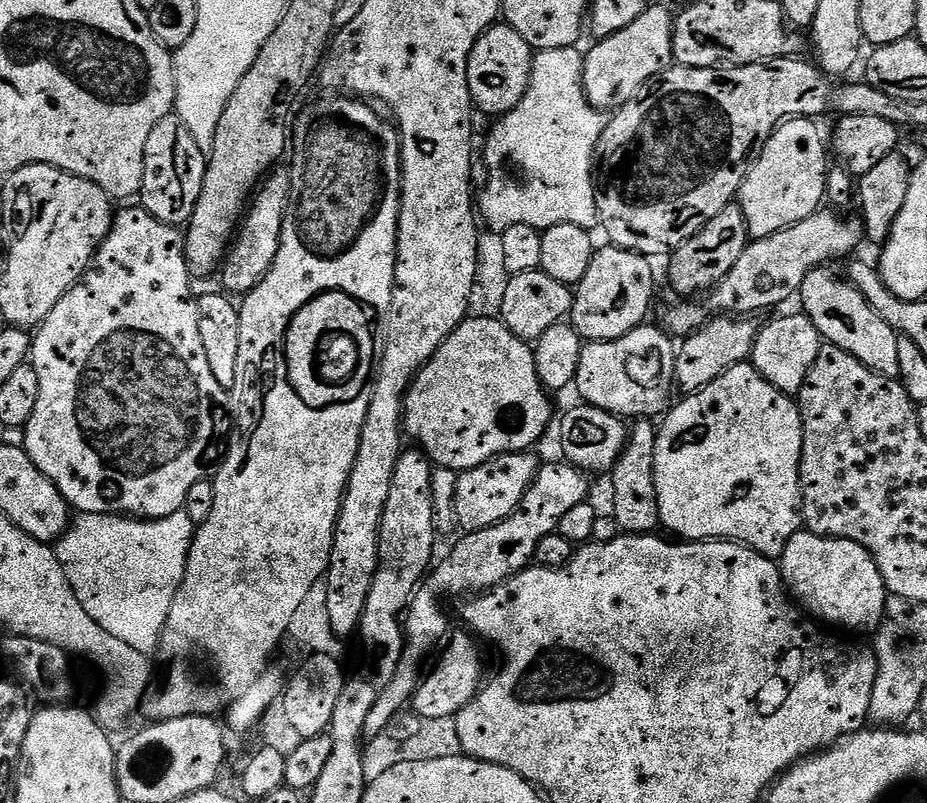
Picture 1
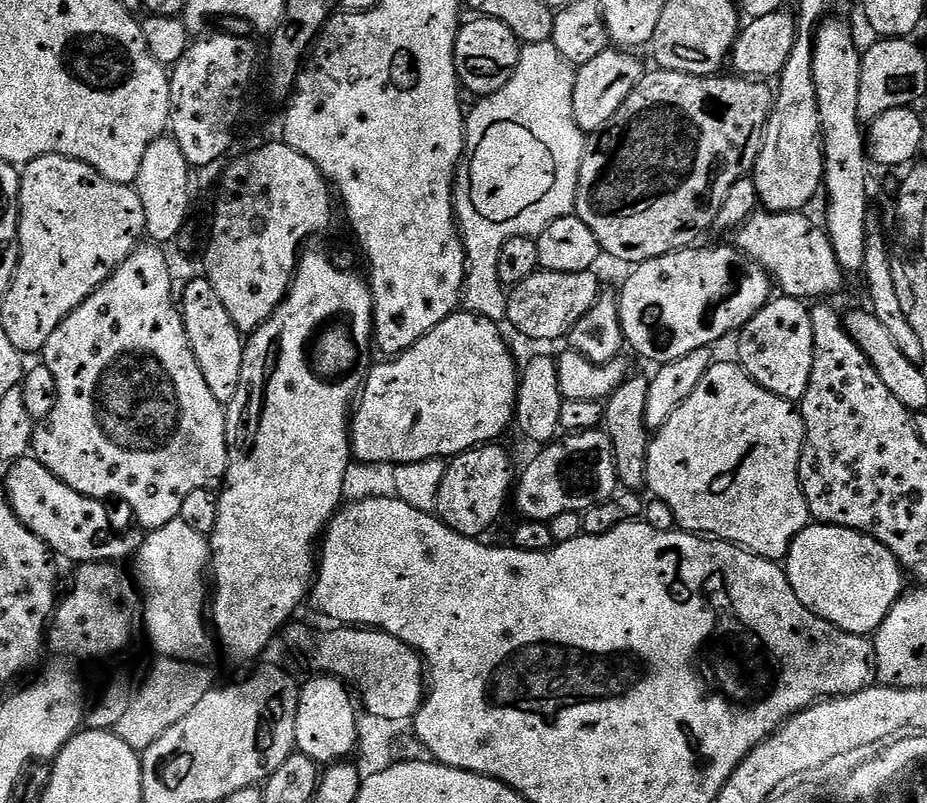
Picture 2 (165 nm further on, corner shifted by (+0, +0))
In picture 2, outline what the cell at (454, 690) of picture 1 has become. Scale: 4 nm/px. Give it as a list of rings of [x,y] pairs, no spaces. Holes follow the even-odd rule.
[[[293,623],[287,629],[289,646],[297,648],[302,655],[308,656],[309,662],[316,667],[317,673],[331,674],[336,679],[351,685],[358,693],[359,703],[365,713],[377,715],[384,722],[390,722],[390,720],[411,721],[415,717],[426,695],[426,665],[424,657],[419,652],[415,652],[409,644],[367,626],[332,626],[329,632],[315,632],[314,629],[307,628],[304,624],[295,624]]]

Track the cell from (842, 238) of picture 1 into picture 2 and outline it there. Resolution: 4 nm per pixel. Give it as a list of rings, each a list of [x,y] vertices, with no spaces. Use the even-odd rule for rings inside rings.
[[[693,246],[691,248],[679,248],[676,252],[670,254],[662,254],[658,258],[650,258],[643,260],[642,263],[635,265],[631,269],[632,274],[625,280],[621,292],[618,292],[617,304],[619,306],[619,318],[622,322],[624,339],[627,345],[641,356],[644,360],[653,360],[653,365],[669,364],[678,358],[686,358],[686,354],[691,354],[694,350],[702,350],[703,348],[712,348],[716,346],[723,336],[739,333],[744,325],[749,324],[754,318],[754,314],[761,312],[768,305],[768,301],[774,296],[774,281],[768,275],[767,270],[758,264],[752,263],[747,259],[743,252],[735,246],[729,248],[700,248],[701,246]]]

